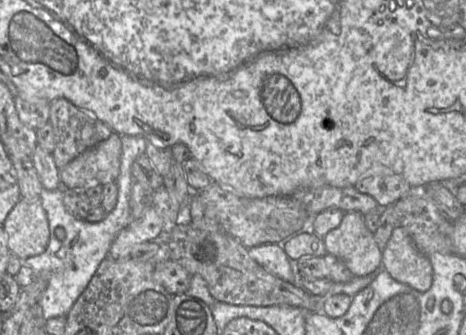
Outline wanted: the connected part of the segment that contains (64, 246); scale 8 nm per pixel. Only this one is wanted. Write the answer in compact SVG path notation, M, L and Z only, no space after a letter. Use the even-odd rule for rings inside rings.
M122 135L122 153L120 174L116 180L118 198L115 208L107 213L102 221L89 223L76 218L68 212L63 204L64 189L43 190L39 196L42 206L47 214L50 239L48 246L42 254L22 260L23 266L28 266L36 274L35 280L46 280L47 286L40 298L40 307L44 319L66 316L76 300L86 289L95 274L99 264L108 257L109 248L116 235L133 219L130 208L132 185L132 165L136 158L145 154L147 142L141 136ZM56 228L63 228L65 238L58 240L54 235Z

